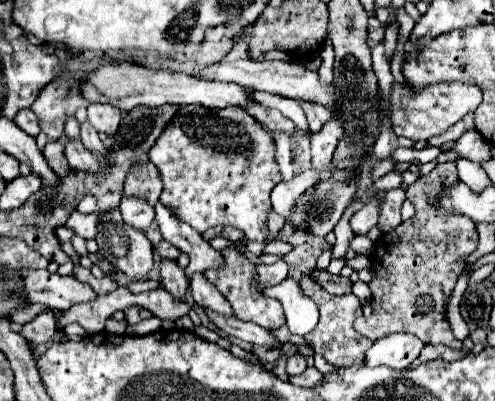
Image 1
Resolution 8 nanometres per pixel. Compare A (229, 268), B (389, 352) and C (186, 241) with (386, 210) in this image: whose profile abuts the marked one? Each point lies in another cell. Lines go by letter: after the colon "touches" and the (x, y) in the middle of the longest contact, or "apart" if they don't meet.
A: apart
B: apart
C: apart

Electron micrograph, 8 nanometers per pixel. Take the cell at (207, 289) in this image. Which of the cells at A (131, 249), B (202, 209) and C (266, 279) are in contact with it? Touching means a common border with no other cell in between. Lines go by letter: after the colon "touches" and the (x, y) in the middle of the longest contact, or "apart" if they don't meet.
A: apart
B: apart
C: apart

